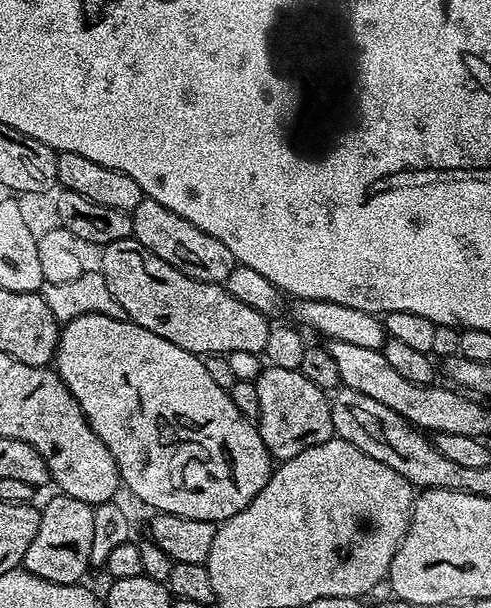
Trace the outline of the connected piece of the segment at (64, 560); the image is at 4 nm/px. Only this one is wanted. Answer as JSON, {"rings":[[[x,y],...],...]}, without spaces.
{"rings":[[[53,494],[40,509],[39,530],[35,530],[35,538],[31,538],[31,546],[27,546],[27,554],[23,565],[24,571],[41,576],[53,584],[75,584],[84,581],[85,571],[90,571],[91,544],[94,541],[94,505],[79,502],[79,498]]]}

